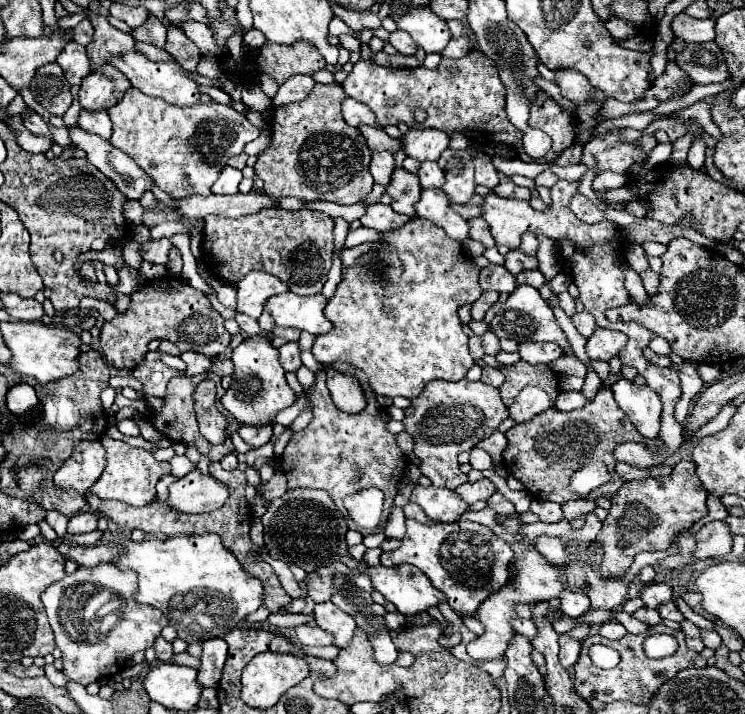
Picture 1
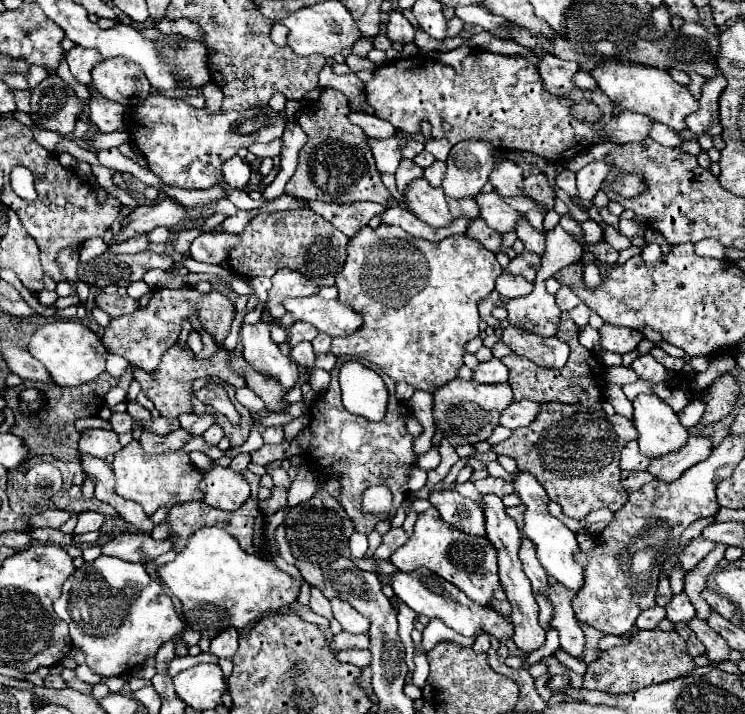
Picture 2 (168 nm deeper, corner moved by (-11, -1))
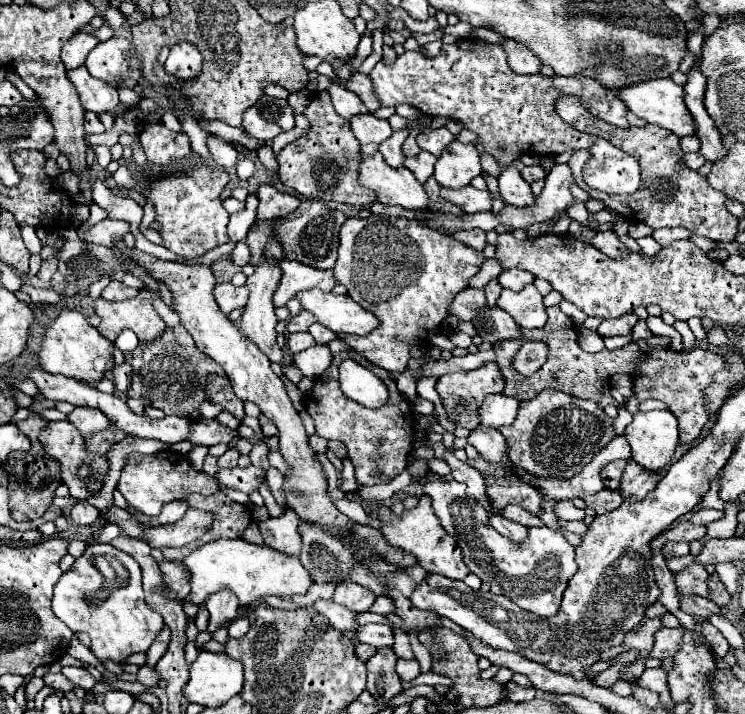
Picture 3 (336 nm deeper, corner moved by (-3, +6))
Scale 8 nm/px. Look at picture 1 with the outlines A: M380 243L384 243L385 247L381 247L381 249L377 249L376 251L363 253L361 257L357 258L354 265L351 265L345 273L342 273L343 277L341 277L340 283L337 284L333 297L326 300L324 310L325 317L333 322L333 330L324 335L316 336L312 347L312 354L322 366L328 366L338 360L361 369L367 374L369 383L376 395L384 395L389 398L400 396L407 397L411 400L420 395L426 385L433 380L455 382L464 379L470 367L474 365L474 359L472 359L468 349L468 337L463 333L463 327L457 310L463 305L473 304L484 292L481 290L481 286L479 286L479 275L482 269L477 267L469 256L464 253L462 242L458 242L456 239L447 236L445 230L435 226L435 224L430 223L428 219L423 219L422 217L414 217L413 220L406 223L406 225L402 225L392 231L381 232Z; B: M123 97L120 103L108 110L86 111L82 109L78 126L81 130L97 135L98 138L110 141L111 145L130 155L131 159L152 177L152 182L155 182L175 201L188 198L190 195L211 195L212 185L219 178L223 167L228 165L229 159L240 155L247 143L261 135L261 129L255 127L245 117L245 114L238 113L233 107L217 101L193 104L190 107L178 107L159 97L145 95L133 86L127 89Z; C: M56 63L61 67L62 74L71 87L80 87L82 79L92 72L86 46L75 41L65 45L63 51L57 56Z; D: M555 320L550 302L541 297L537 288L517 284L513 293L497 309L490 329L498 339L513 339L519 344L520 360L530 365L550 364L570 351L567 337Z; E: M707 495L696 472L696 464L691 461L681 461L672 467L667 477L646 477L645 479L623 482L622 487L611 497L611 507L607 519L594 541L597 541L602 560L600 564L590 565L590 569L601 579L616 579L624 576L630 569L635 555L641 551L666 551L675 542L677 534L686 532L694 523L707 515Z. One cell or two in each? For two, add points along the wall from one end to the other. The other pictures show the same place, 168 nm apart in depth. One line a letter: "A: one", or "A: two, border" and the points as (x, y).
A: one
B: two, border (107, 110), (106, 113), (112, 128), (110, 140)
C: one
D: two, border (519, 344), (524, 340), (551, 341), (565, 352)
E: one

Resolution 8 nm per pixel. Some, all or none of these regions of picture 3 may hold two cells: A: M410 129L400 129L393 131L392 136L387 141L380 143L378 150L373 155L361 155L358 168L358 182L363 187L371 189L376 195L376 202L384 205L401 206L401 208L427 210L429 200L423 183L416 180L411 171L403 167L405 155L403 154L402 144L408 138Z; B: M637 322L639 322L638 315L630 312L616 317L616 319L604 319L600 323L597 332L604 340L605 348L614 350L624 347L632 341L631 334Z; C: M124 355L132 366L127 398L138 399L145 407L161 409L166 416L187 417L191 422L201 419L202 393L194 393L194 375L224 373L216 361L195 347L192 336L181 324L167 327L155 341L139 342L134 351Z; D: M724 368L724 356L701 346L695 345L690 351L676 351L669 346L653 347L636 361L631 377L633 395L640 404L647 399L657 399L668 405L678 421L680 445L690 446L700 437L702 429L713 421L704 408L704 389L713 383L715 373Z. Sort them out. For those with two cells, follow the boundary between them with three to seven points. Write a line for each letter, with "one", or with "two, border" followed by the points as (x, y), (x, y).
A: two, border (378, 150), (391, 166), (402, 167)
B: two, border (602, 336), (616, 335), (630, 336)
C: one
D: one

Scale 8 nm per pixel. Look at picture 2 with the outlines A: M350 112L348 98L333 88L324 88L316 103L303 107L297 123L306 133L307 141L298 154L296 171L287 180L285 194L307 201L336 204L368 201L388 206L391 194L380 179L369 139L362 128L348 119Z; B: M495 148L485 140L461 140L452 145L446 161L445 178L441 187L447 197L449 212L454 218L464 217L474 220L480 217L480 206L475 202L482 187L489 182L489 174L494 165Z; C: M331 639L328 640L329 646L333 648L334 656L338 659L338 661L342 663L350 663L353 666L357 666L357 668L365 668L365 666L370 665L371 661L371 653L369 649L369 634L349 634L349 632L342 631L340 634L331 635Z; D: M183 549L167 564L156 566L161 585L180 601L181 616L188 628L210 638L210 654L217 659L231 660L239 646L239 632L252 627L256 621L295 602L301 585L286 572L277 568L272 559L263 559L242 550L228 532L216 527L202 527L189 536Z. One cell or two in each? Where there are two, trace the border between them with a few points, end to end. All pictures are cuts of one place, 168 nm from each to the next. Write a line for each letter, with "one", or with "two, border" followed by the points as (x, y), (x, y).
A: one
B: two, border (447, 197), (454, 197), (456, 199), (462, 197), (474, 198)
C: two, border (368, 649), (350, 648), (334, 651)
D: two, border (239, 631), (235, 627), (228, 627), (211, 641)

